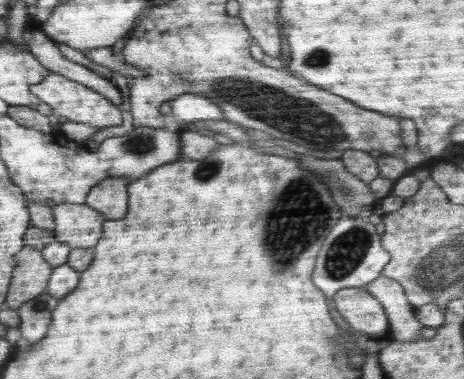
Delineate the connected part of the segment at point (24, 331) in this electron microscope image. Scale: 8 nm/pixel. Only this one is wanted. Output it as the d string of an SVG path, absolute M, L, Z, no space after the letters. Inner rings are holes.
M42 292L28 303L18 308L21 322L18 326L21 337L28 342L38 342L49 332L50 323L53 322L53 311L60 301L57 297L50 296L48 292Z

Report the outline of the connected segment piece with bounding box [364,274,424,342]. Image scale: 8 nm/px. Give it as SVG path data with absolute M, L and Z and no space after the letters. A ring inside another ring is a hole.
M380 275L376 280L364 286L384 307L388 316L387 338L402 342L421 339L422 327L415 318L415 308L408 302L404 289L399 282Z

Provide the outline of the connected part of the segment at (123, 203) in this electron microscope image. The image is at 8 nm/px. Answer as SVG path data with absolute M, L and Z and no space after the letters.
M107 179L94 187L85 205L103 214L107 220L120 220L128 210L126 179Z

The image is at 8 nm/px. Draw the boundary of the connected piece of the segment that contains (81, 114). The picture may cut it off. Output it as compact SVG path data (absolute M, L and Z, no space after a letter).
M50 72L45 79L42 79L41 83L30 87L29 91L40 100L45 101L46 104L49 104L55 114L63 120L80 122L100 129L102 126L118 127L122 124L122 116L120 116L118 106L114 106L108 98L104 98L100 92L96 92L96 90L92 90L92 88L58 73Z

